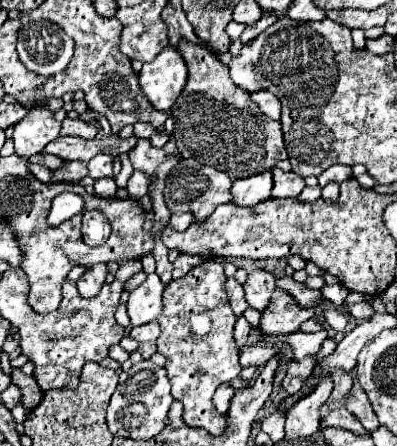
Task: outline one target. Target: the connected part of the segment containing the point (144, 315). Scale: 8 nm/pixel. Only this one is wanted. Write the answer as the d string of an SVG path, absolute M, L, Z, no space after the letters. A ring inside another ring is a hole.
M150 273L142 285L130 291L126 307L132 327L158 319L158 315L162 313L162 293L164 283L156 273Z

